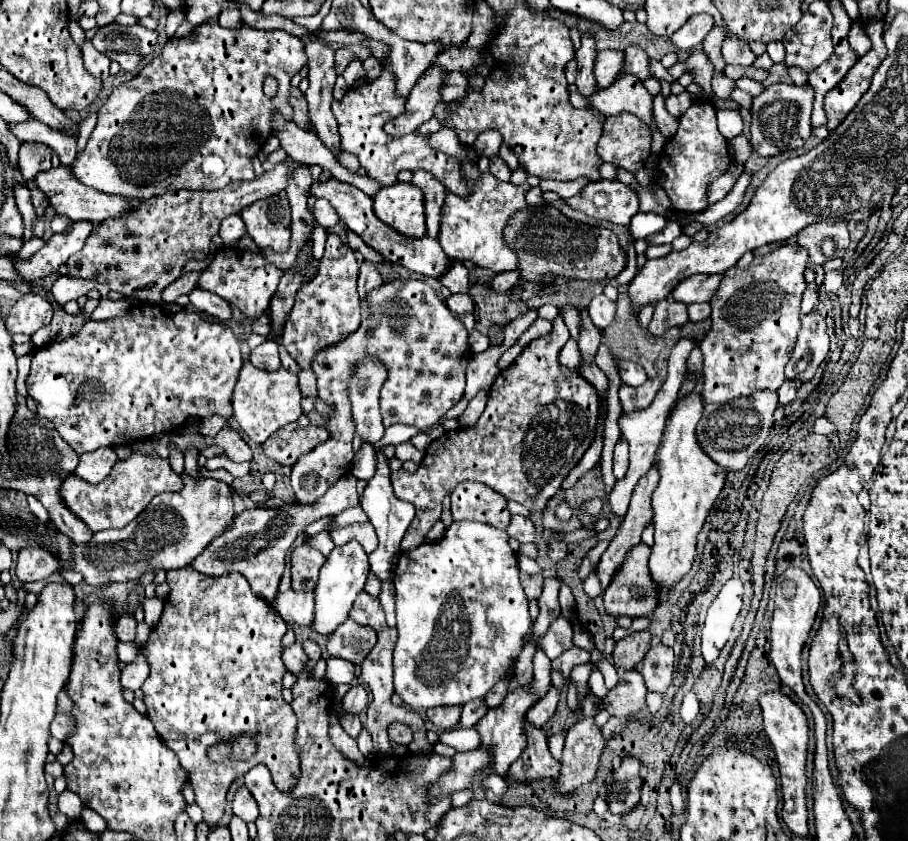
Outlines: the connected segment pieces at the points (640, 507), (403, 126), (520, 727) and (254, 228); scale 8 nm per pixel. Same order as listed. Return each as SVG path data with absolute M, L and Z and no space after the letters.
M656 459L652 463L652 469L640 477L640 481L634 487L628 513L618 529L618 533L610 539L608 549L602 553L602 559L598 563L598 579L602 589L606 589L614 577L614 573L624 563L624 557L628 551L636 545L640 545L642 531L652 523L652 493L660 481L660 475L656 473Z
M432 65L428 67L422 77L416 81L412 93L408 95L406 101L406 113L396 117L394 121L390 121L388 125L384 125L384 131L388 135L400 137L406 133L416 131L422 123L426 123L430 117L434 117L434 109L436 105L442 101L442 87L444 87L444 79L446 73L442 67Z
M542 649L536 651L534 657L534 679L532 679L532 689L514 689L508 693L508 697L504 699L502 705L490 709L480 723L476 725L484 747L490 747L494 753L494 763L492 763L492 771L498 773L500 777L506 775L508 767L512 765L512 761L516 761L520 757L520 753L526 747L526 737L524 737L524 721L526 721L526 713L530 707L534 707L550 689L552 679L550 679L550 659L546 657L546 653Z
M280 195L260 199L248 205L240 217L246 223L246 231L258 249L272 249L284 253L290 245L290 205L282 203Z

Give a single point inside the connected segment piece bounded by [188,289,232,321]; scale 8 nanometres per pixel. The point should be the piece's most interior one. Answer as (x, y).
(210, 303)

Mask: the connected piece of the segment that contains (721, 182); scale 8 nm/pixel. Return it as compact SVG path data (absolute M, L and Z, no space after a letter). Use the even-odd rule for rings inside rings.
M734 163L722 177L718 177L716 181L712 181L708 185L708 205L714 205L716 201L720 201L734 187L734 183L736 183L738 175L742 173L742 169L744 169L744 165Z

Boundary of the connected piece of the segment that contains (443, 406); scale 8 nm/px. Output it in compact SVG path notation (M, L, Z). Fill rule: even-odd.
M396 279L386 281L380 289L372 289L362 301L362 323L356 333L344 337L344 341L332 345L332 349L322 349L320 355L316 355L316 361L312 361L312 371L318 377L318 397L332 407L332 413L326 417L326 429L330 433L328 441L316 445L312 453L300 457L292 467L292 489L302 505L320 499L340 477L350 473L356 427L348 397L348 381L358 363L368 357L378 359L388 371L380 393L384 427L394 423L414 425L430 439L436 439L444 435L440 419L464 395L464 375L472 351L464 323L450 313L446 303L426 281Z

